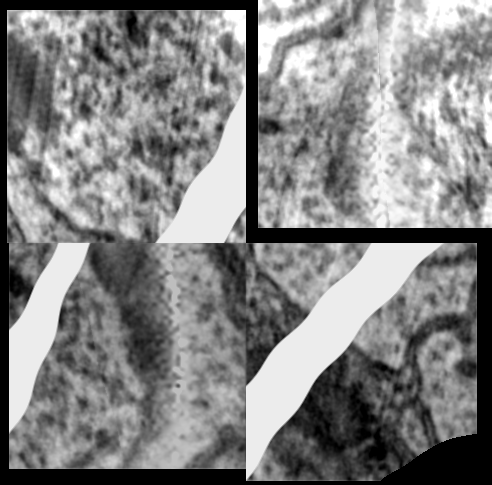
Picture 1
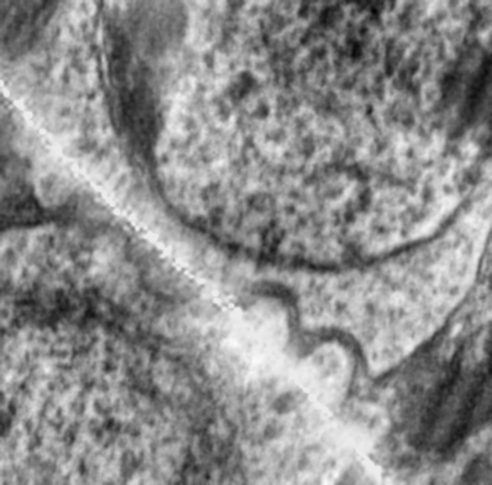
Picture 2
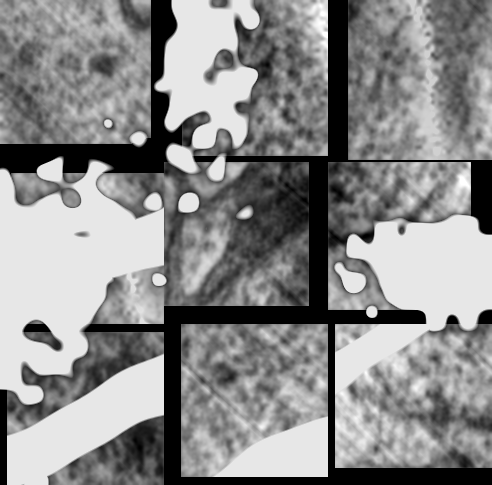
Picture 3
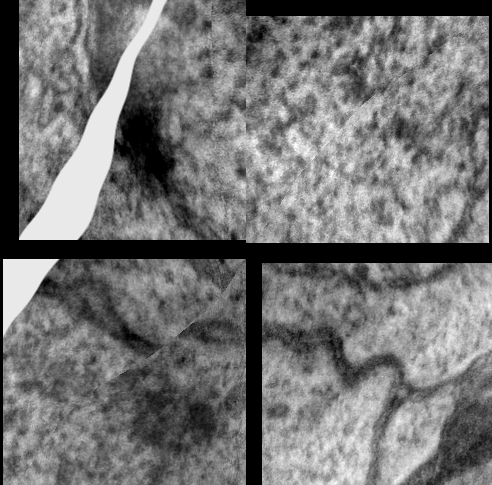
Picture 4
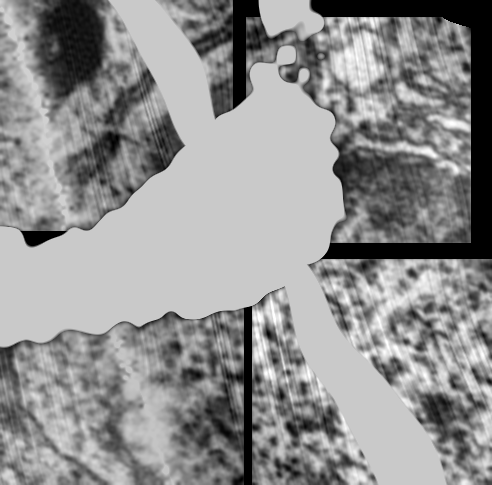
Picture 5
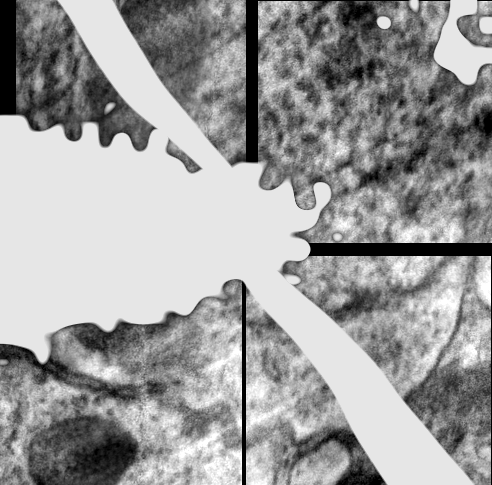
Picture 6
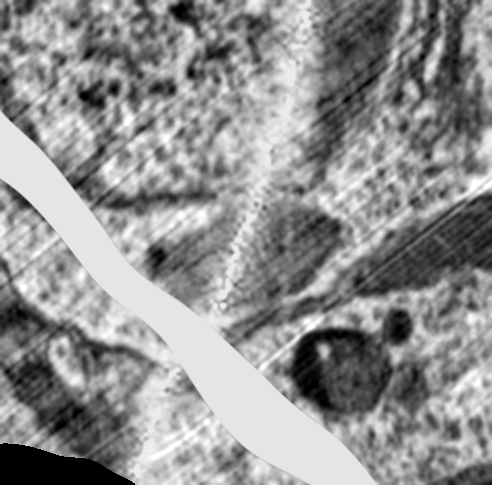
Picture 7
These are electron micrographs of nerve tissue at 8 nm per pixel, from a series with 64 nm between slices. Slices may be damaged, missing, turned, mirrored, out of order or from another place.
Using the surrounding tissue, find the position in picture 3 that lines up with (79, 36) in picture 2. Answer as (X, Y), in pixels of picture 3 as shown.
(388, 42)

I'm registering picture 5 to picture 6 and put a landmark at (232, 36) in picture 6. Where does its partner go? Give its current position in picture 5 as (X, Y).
(432, 281)

